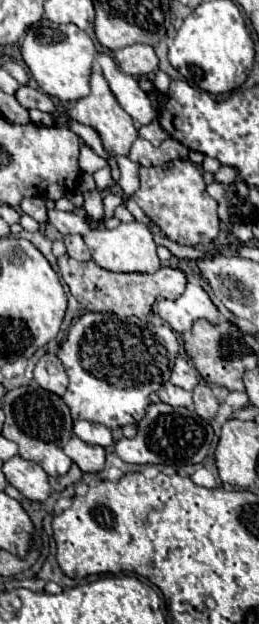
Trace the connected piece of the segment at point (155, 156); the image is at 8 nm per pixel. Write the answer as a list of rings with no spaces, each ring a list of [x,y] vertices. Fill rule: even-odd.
[[[137,138],[135,144],[131,146],[127,158],[133,162],[139,162],[141,166],[161,166],[161,164],[169,162],[167,158],[177,158],[177,154],[181,154],[181,158],[183,158],[183,152],[185,152],[185,146],[177,144],[175,140],[165,142],[163,146],[155,148],[147,140]]]

